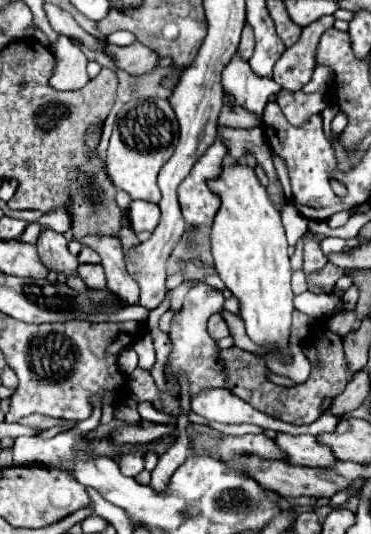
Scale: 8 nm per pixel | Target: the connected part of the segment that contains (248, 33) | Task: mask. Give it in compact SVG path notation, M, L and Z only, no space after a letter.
M246 24L244 30L242 30L242 40L240 40L240 46L238 46L238 56L242 60L250 60L254 52L254 36L252 36L252 28Z

